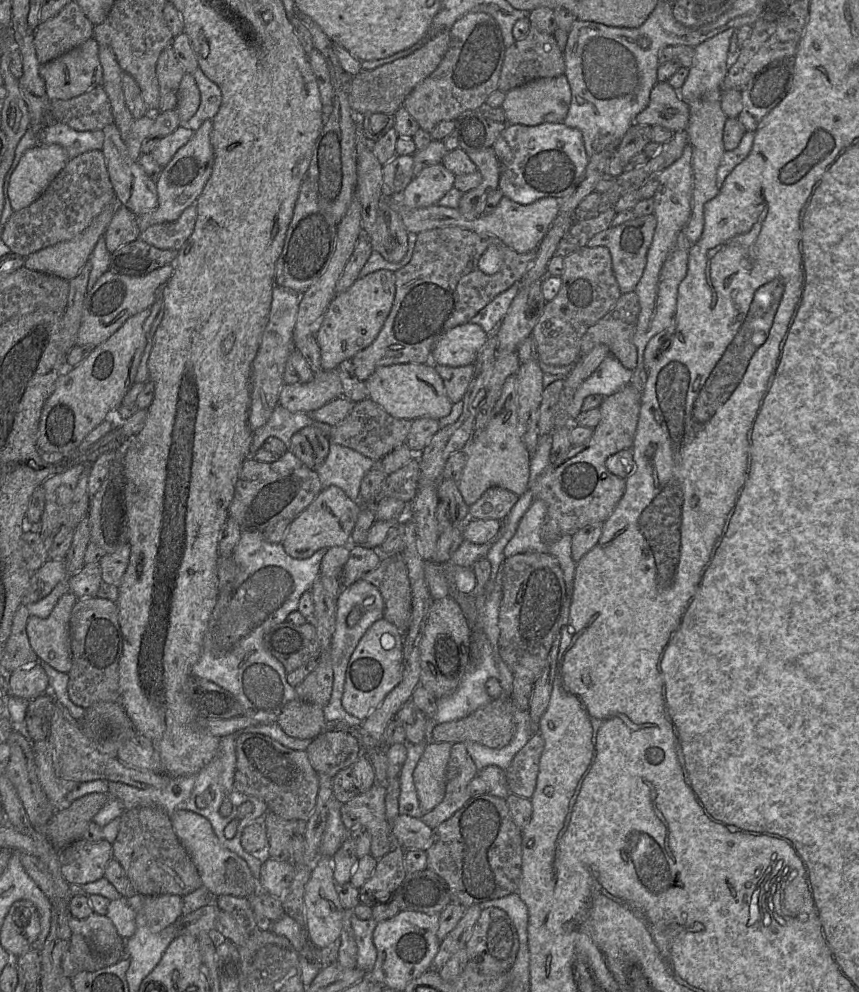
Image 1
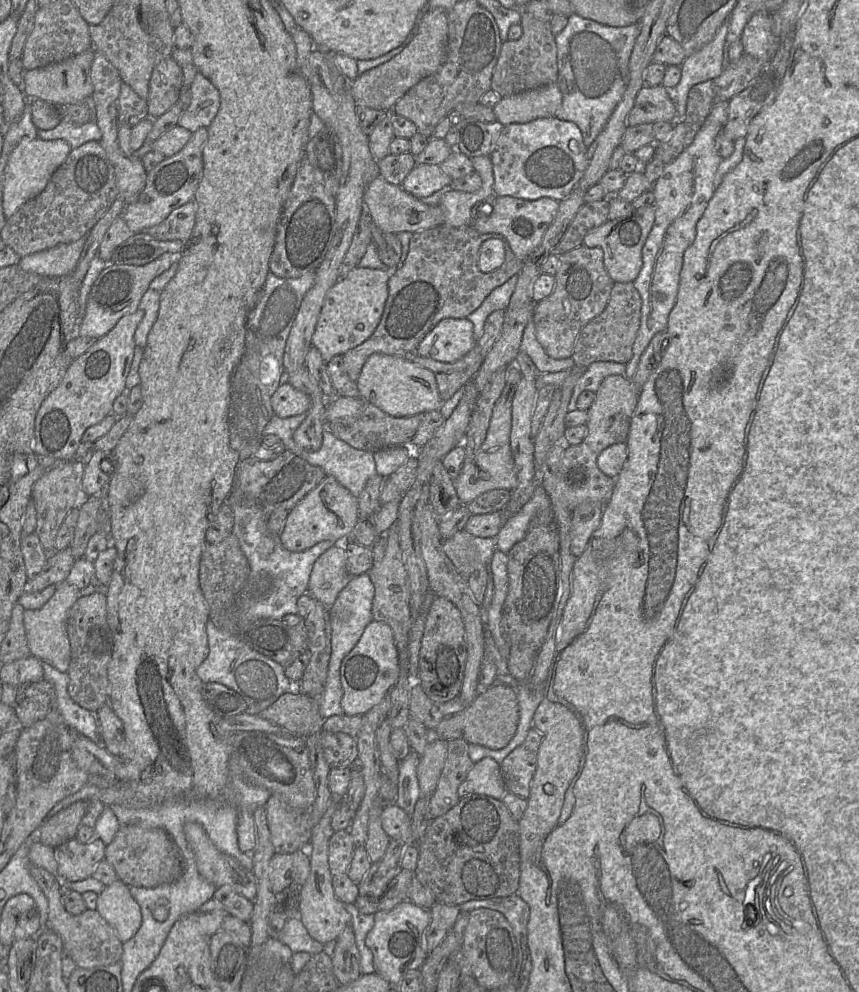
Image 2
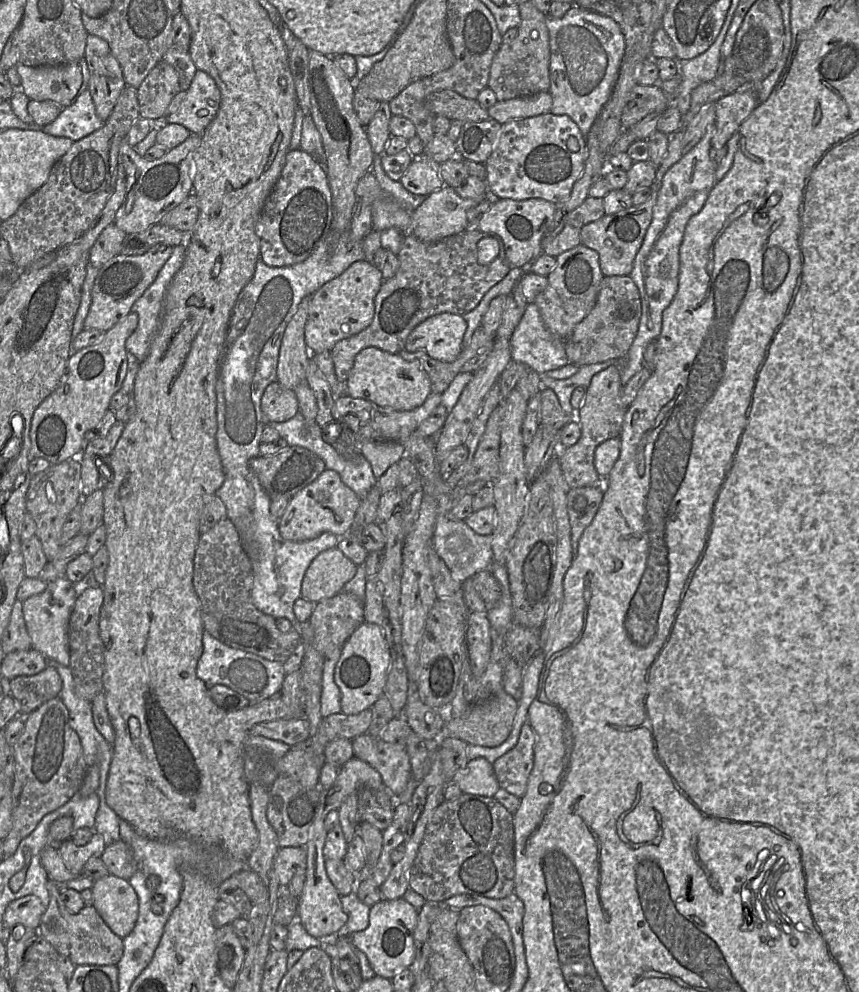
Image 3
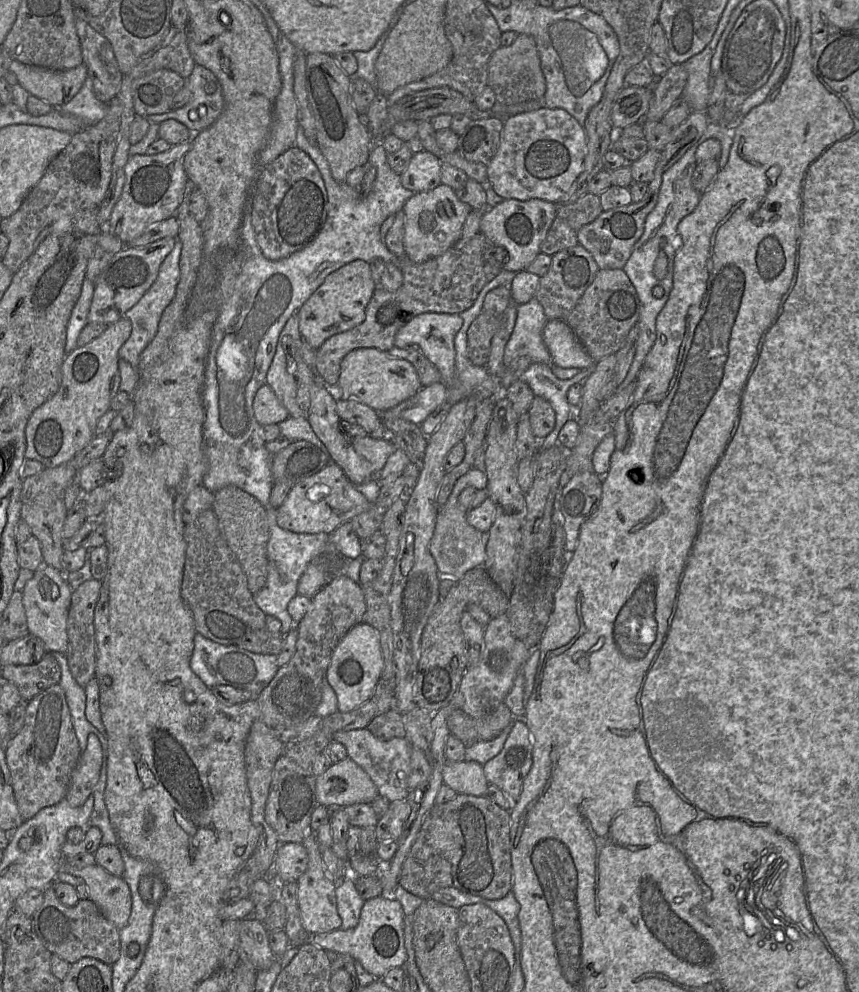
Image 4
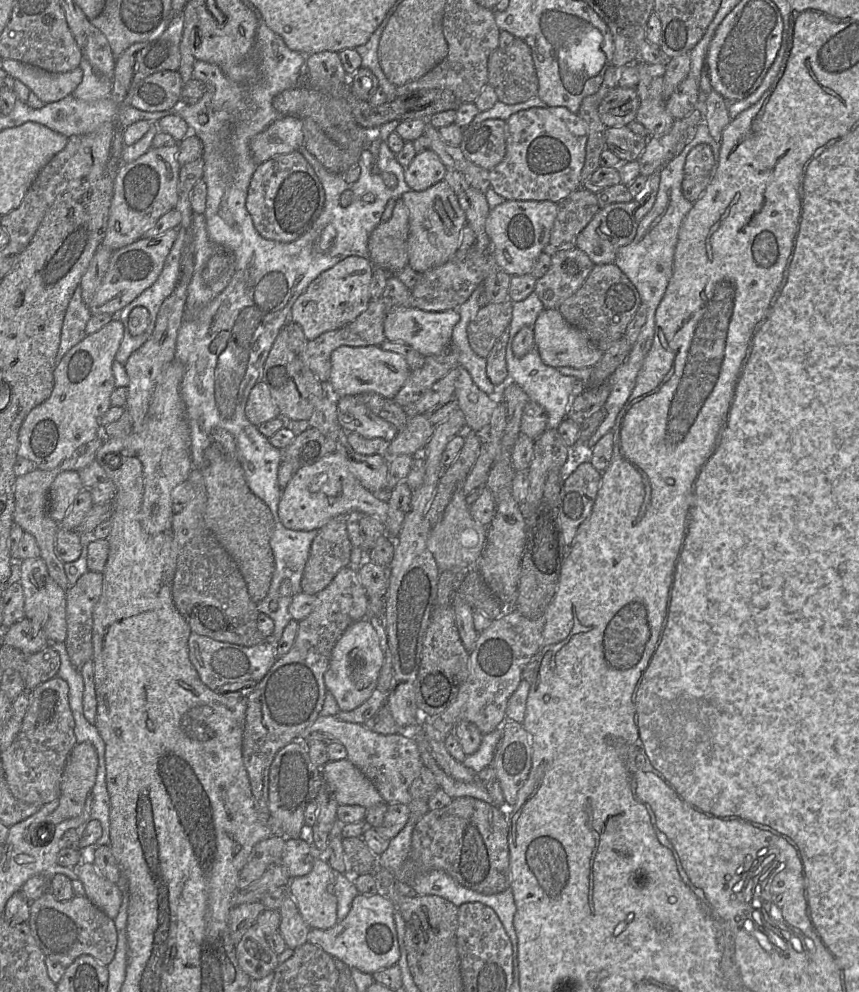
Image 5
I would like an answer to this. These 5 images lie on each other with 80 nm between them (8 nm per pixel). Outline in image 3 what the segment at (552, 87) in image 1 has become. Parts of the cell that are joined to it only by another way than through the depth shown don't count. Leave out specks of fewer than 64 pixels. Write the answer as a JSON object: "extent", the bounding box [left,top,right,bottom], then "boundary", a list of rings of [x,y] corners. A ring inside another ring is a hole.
{"extent":[487,91,552,124],"boundary":[[[545,91],[505,101],[497,101],[487,111],[491,119],[504,124],[511,120],[550,113],[551,107],[552,96],[549,91]]]}

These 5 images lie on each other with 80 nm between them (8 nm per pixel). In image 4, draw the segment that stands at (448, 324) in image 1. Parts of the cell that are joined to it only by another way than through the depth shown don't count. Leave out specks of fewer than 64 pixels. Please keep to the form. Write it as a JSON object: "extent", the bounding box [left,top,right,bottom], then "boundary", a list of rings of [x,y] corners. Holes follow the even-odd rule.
{"extent":[316,235,503,387],"boundary":[[[485,235],[460,238],[443,254],[423,263],[412,262],[405,254],[398,258],[403,276],[402,286],[395,292],[381,287],[374,291],[366,307],[365,320],[358,326],[331,336],[316,349],[316,370],[321,382],[336,387],[343,358],[358,348],[377,348],[390,351],[395,346],[395,336],[413,317],[423,313],[460,314],[470,308],[482,288],[502,269],[503,249],[494,245]]]}

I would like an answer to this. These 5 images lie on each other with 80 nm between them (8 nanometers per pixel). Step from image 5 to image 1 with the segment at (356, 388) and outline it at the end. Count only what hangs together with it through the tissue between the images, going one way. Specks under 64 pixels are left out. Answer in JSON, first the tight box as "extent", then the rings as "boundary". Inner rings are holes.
{"extent":[366,362,453,421],"boundary":[[[432,362],[380,366],[366,380],[369,399],[394,418],[414,421],[419,418],[440,420],[450,414],[453,403],[447,396],[443,380]]]}

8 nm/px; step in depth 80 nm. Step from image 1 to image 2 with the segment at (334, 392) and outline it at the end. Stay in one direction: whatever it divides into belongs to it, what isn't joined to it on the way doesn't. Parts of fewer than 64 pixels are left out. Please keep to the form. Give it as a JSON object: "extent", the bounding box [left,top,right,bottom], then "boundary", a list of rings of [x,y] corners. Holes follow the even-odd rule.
{"extent":[271,381,310,418],"boundary":[[[283,381],[271,398],[274,415],[280,418],[297,416],[308,411],[310,398],[297,390],[287,381]]]}

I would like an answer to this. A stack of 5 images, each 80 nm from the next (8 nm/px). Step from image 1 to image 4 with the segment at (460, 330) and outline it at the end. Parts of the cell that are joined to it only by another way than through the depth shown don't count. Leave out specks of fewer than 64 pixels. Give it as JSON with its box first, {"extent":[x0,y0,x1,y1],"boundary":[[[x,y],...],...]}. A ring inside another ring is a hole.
{"extent":[395,313,463,386],"boundary":[[[423,313],[408,321],[395,336],[395,346],[404,349],[420,350],[439,370],[445,385],[453,386],[456,378],[454,339],[463,325],[460,314]]]}

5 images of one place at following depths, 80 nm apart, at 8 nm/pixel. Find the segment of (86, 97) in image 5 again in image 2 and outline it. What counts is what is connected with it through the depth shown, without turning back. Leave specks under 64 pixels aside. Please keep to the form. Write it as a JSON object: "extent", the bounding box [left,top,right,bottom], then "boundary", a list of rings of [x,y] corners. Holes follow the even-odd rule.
{"extent":[37,119,102,149],"boundary":[[[61,119],[55,128],[38,130],[37,133],[37,137],[42,140],[65,140],[71,149],[75,149],[89,141],[100,142],[102,138],[101,130],[96,121],[79,125]]]}

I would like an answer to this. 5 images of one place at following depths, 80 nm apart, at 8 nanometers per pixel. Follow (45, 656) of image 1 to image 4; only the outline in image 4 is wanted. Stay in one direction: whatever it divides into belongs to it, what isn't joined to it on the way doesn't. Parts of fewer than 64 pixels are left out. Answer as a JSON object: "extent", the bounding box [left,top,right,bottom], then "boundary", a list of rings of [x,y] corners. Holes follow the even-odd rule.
{"extent":[22,562,72,653],"boundary":[[[44,562],[33,571],[33,576],[26,582],[22,590],[22,603],[28,633],[43,642],[46,652],[66,653],[67,617],[72,591],[64,573]]]}

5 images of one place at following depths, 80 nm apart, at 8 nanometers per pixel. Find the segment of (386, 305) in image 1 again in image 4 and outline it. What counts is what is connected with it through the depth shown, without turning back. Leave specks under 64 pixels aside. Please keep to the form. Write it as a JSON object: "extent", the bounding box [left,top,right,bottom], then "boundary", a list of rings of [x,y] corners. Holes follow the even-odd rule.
{"extent":[296,260,375,350],"boundary":[[[354,260],[330,273],[296,313],[302,338],[316,350],[331,336],[361,324],[375,289],[370,264],[364,260]]]}

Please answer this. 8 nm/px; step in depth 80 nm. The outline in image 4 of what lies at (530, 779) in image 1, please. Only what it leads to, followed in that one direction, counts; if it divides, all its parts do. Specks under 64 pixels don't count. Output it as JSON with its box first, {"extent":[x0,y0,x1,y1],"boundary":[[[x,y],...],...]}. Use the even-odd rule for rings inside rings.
{"extent":[483,719,532,802],"boundary":[[[514,719],[500,753],[483,765],[488,784],[496,785],[514,802],[532,766],[532,738],[523,719]]]}

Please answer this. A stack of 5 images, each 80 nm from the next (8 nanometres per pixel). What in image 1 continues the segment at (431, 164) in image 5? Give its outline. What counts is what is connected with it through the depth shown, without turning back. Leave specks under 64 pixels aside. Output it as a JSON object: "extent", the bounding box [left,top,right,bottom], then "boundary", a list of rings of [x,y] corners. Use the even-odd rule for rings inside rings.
{"extent":[403,163,455,208],"boundary":[[[441,163],[424,168],[403,190],[403,203],[409,208],[426,208],[438,201],[454,186],[455,175]]]}

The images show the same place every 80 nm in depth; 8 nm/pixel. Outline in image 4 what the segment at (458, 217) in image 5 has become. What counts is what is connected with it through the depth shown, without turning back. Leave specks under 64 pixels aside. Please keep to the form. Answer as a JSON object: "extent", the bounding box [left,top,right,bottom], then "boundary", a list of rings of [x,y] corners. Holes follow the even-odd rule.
{"extent":[403,184,471,263],"boundary":[[[440,184],[436,188],[415,193],[403,206],[405,214],[404,250],[414,263],[423,263],[452,247],[462,236],[462,228],[471,207],[460,201],[455,190]]]}

